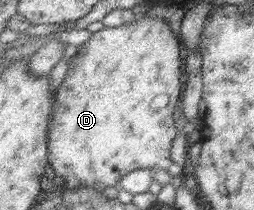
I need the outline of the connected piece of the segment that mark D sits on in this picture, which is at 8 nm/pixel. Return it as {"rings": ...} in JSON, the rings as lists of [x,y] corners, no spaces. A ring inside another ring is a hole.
{"rings":[[[140,16],[132,23],[122,24],[117,27],[103,27],[102,29],[93,32],[88,40],[78,47],[78,51],[74,54],[67,63],[67,72],[64,76],[63,82],[53,96],[53,110],[51,110],[49,126],[47,127],[47,162],[52,166],[54,174],[61,176],[65,183],[63,188],[78,189],[78,187],[90,187],[96,191],[102,192],[107,186],[118,187],[118,179],[124,177],[128,172],[139,169],[147,168],[162,169],[168,172],[170,176],[183,176],[184,171],[180,165],[170,160],[169,150],[170,143],[177,133],[174,126],[172,114],[178,98],[180,98],[180,88],[183,83],[180,82],[180,45],[182,41],[179,36],[176,36],[168,27],[163,19],[159,17],[143,17]]]}

